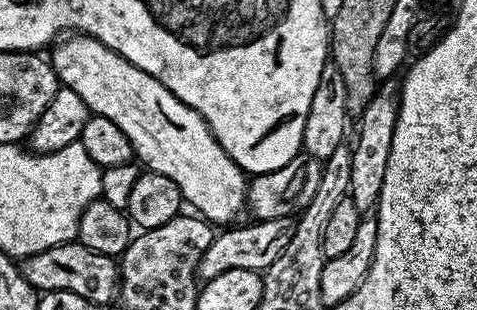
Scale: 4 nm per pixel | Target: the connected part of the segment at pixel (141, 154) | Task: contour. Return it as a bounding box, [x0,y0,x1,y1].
[49,34,248,226]

